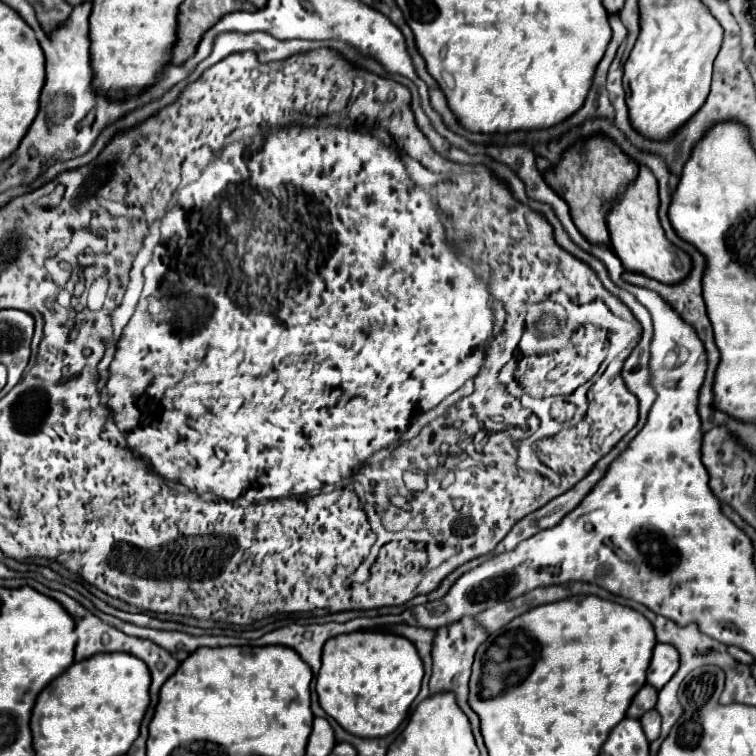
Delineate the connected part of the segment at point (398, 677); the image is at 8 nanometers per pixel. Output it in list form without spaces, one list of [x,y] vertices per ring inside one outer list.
[[[356,631],[328,639],[316,679],[320,707],[358,737],[384,737],[398,729],[420,693],[424,663],[412,641],[394,633]]]

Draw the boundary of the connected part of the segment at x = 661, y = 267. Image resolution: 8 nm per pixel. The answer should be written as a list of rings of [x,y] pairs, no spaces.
[[[640,165],[638,179],[634,179],[630,185],[626,185],[620,195],[616,197],[616,203],[612,205],[612,211],[606,215],[610,239],[614,253],[624,263],[628,271],[644,273],[648,277],[654,277],[662,283],[678,283],[690,273],[690,257],[674,247],[658,221],[658,183],[652,171],[648,167]]]

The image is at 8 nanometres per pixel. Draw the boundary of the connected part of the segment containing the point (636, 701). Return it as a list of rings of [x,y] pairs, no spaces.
[[[652,685],[642,687],[642,689],[636,693],[636,697],[632,699],[630,707],[628,707],[628,717],[640,719],[640,717],[642,717],[646,711],[654,709],[656,699],[658,699],[658,691],[656,691]]]

